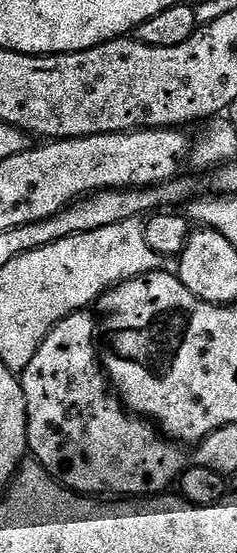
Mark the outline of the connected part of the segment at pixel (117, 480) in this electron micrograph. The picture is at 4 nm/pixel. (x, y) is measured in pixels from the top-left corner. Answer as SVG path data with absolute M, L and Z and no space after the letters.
M90 312L68 315L51 328L31 363L21 370L29 453L33 461L41 464L61 486L79 496L118 494L114 496L138 500L143 496L161 495L169 491L166 489L173 487L180 477L179 447L159 436L153 421L130 413L115 397L102 368L99 347L94 347L94 334L96 338L96 318L94 322Z

